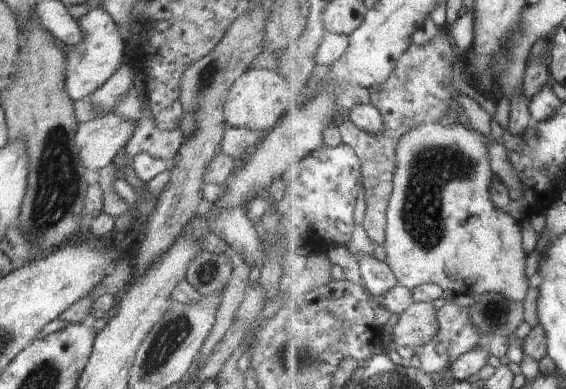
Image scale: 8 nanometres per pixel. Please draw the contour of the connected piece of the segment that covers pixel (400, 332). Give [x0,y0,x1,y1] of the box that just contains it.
[393,302,441,350]

